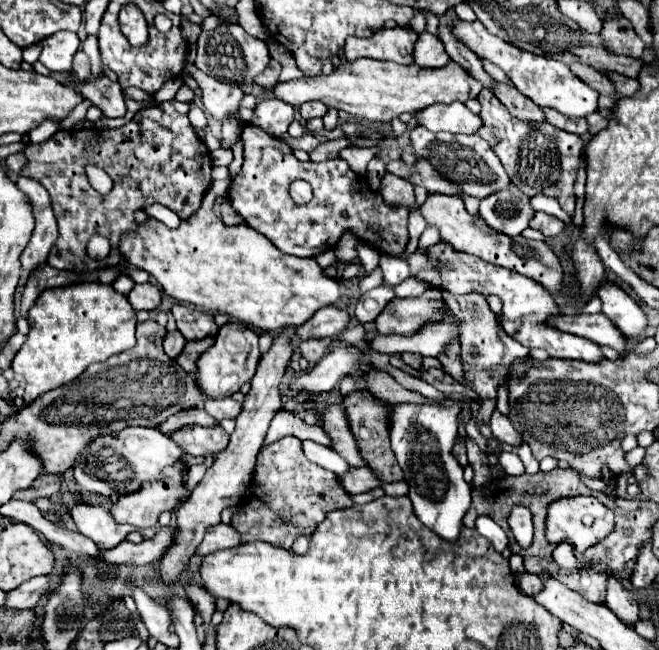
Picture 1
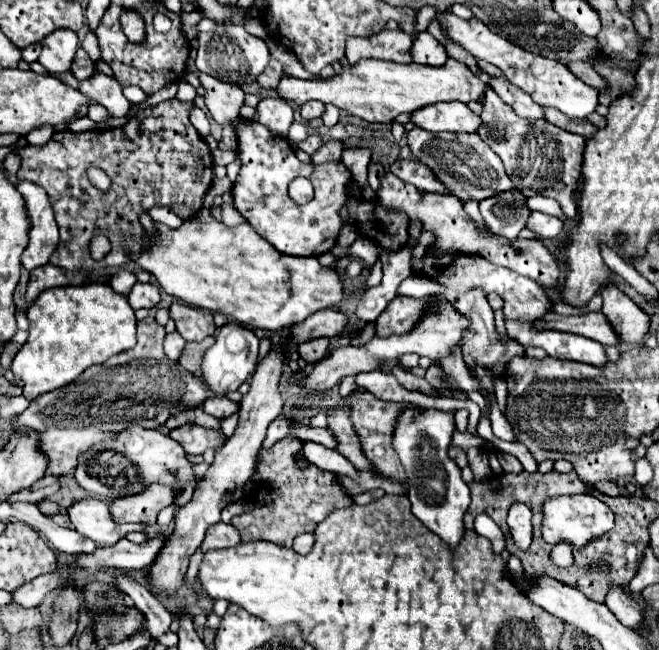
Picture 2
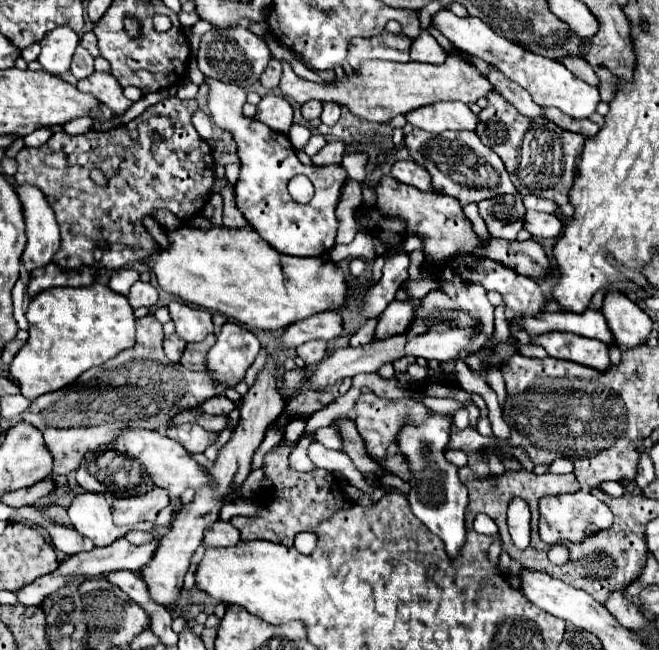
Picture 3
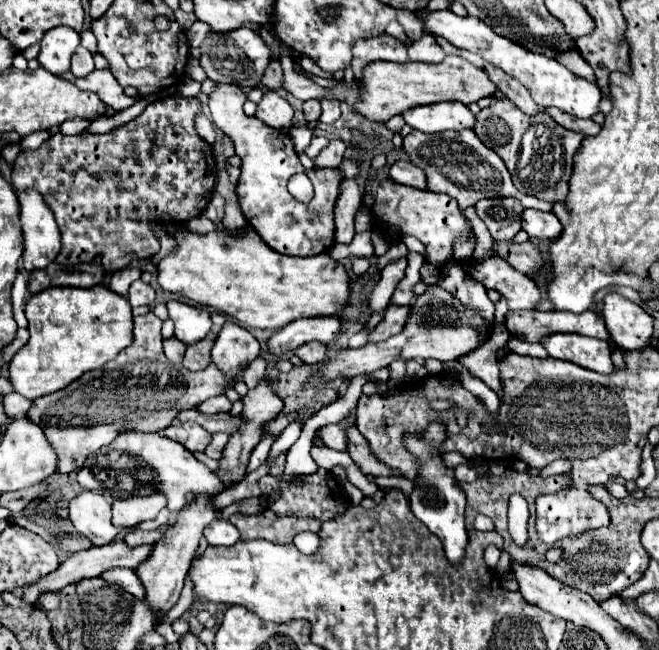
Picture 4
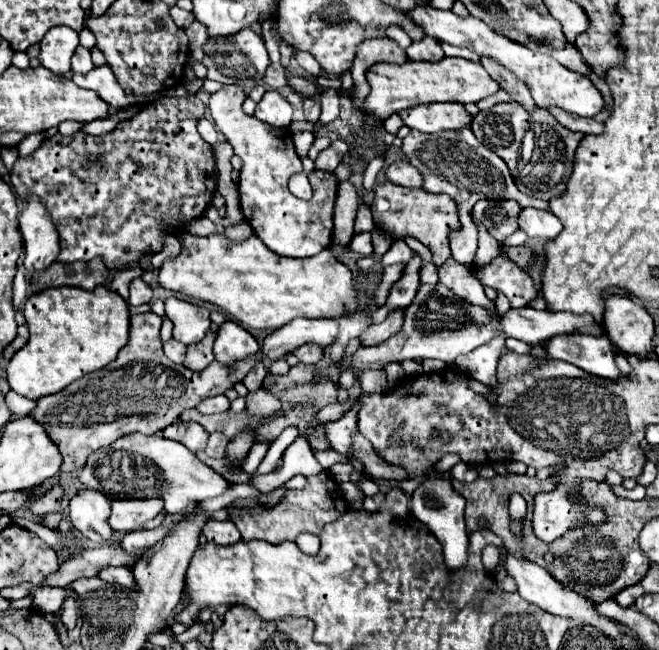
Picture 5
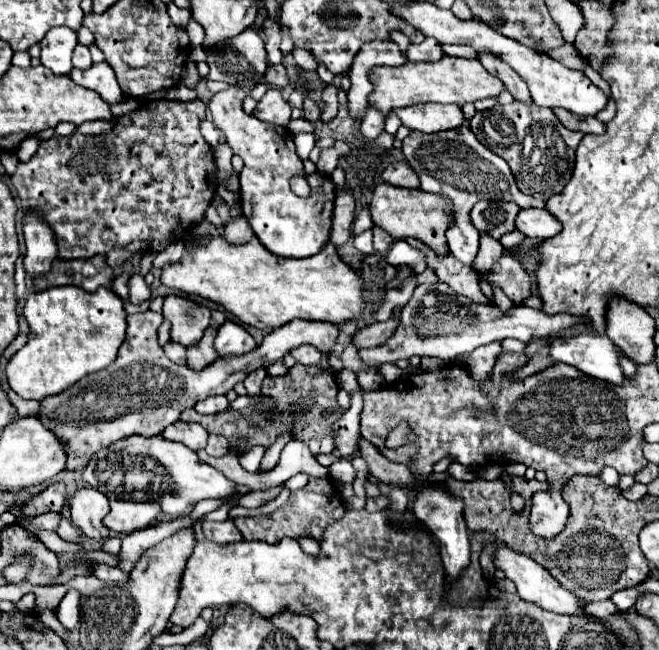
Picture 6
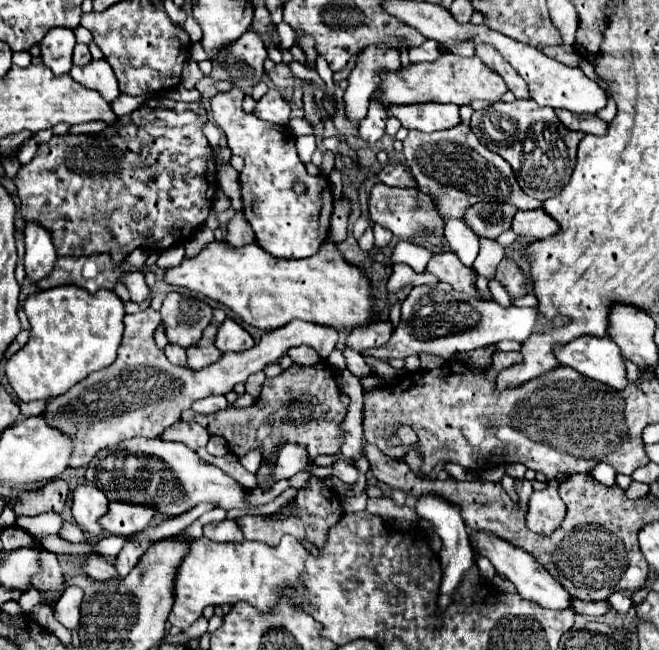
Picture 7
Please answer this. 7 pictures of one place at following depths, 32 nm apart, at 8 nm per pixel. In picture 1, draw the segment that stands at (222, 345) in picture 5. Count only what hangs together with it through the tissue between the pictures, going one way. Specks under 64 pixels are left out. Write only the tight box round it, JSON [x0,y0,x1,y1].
[198,322,260,398]

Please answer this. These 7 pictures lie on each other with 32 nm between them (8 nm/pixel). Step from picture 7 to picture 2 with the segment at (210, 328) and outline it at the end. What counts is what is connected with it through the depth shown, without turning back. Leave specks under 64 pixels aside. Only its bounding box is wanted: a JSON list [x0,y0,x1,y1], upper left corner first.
[180,340,210,372]

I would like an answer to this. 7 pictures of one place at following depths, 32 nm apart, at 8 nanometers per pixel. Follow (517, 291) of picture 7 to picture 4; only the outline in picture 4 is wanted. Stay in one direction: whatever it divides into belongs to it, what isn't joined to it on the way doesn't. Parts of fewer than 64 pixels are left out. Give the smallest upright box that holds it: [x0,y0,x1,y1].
[466,258,540,310]

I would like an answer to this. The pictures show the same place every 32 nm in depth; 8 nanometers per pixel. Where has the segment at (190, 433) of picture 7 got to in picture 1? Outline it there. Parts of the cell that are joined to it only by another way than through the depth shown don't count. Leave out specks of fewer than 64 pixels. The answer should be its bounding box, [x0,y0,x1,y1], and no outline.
[170,426,230,456]

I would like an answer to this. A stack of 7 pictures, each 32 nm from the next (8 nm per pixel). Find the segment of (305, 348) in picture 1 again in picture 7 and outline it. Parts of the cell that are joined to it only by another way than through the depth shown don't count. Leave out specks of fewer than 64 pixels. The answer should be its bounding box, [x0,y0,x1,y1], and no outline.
[286,346,320,366]

